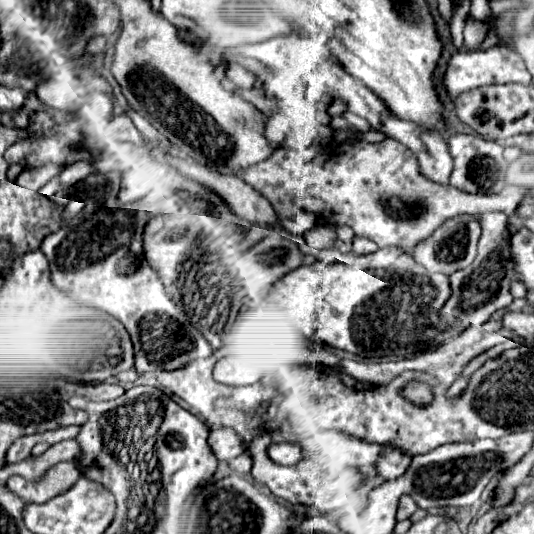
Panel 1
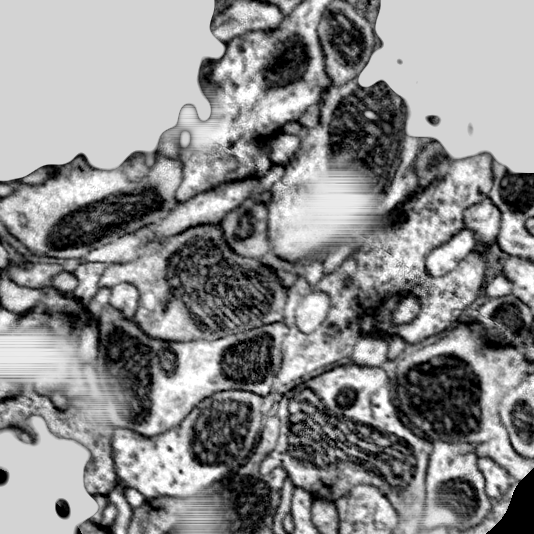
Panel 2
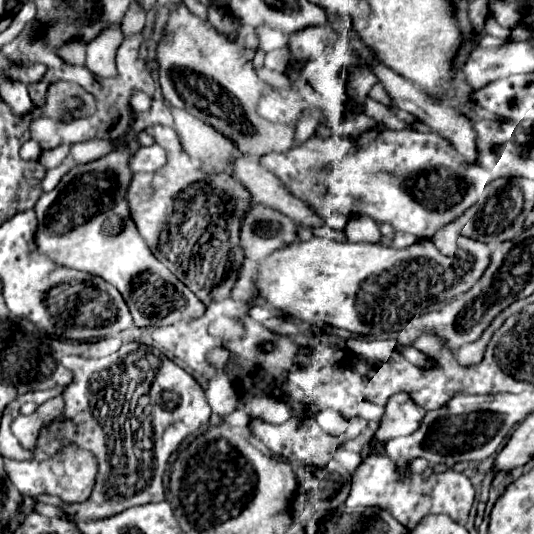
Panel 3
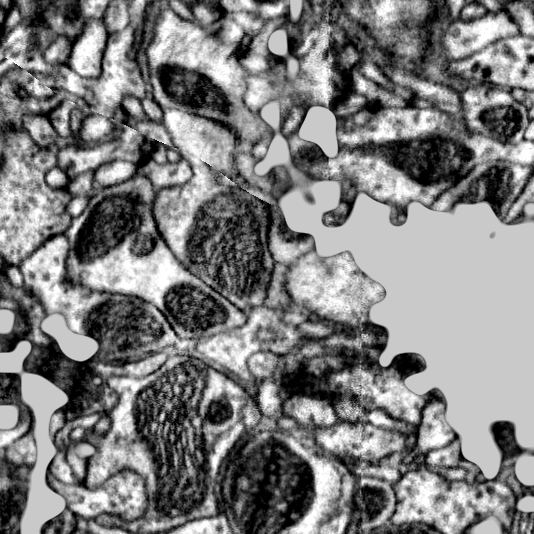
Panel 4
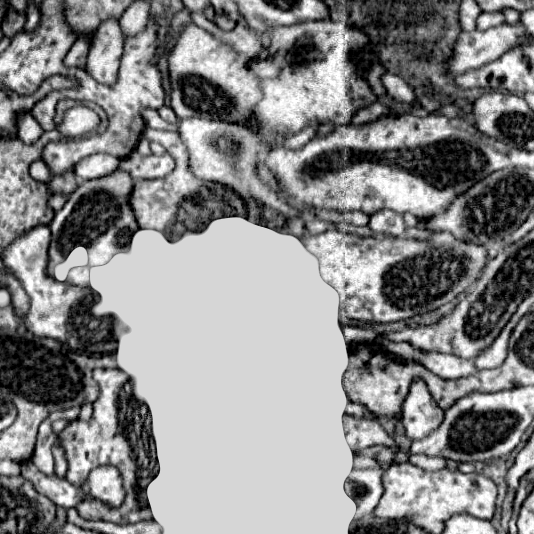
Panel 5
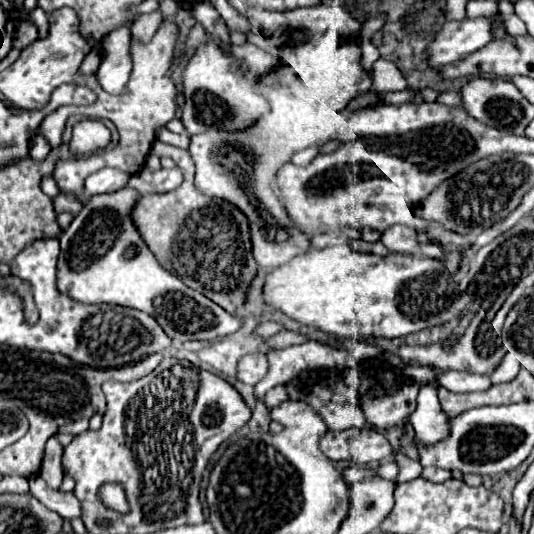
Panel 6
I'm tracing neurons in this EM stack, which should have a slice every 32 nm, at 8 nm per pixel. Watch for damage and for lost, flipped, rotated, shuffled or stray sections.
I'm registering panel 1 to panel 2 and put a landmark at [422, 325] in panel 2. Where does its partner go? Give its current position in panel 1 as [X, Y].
[275, 474]

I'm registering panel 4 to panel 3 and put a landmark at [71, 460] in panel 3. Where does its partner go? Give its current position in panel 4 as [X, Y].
[126, 481]

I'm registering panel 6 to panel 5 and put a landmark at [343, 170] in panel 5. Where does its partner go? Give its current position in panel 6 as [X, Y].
[352, 184]

